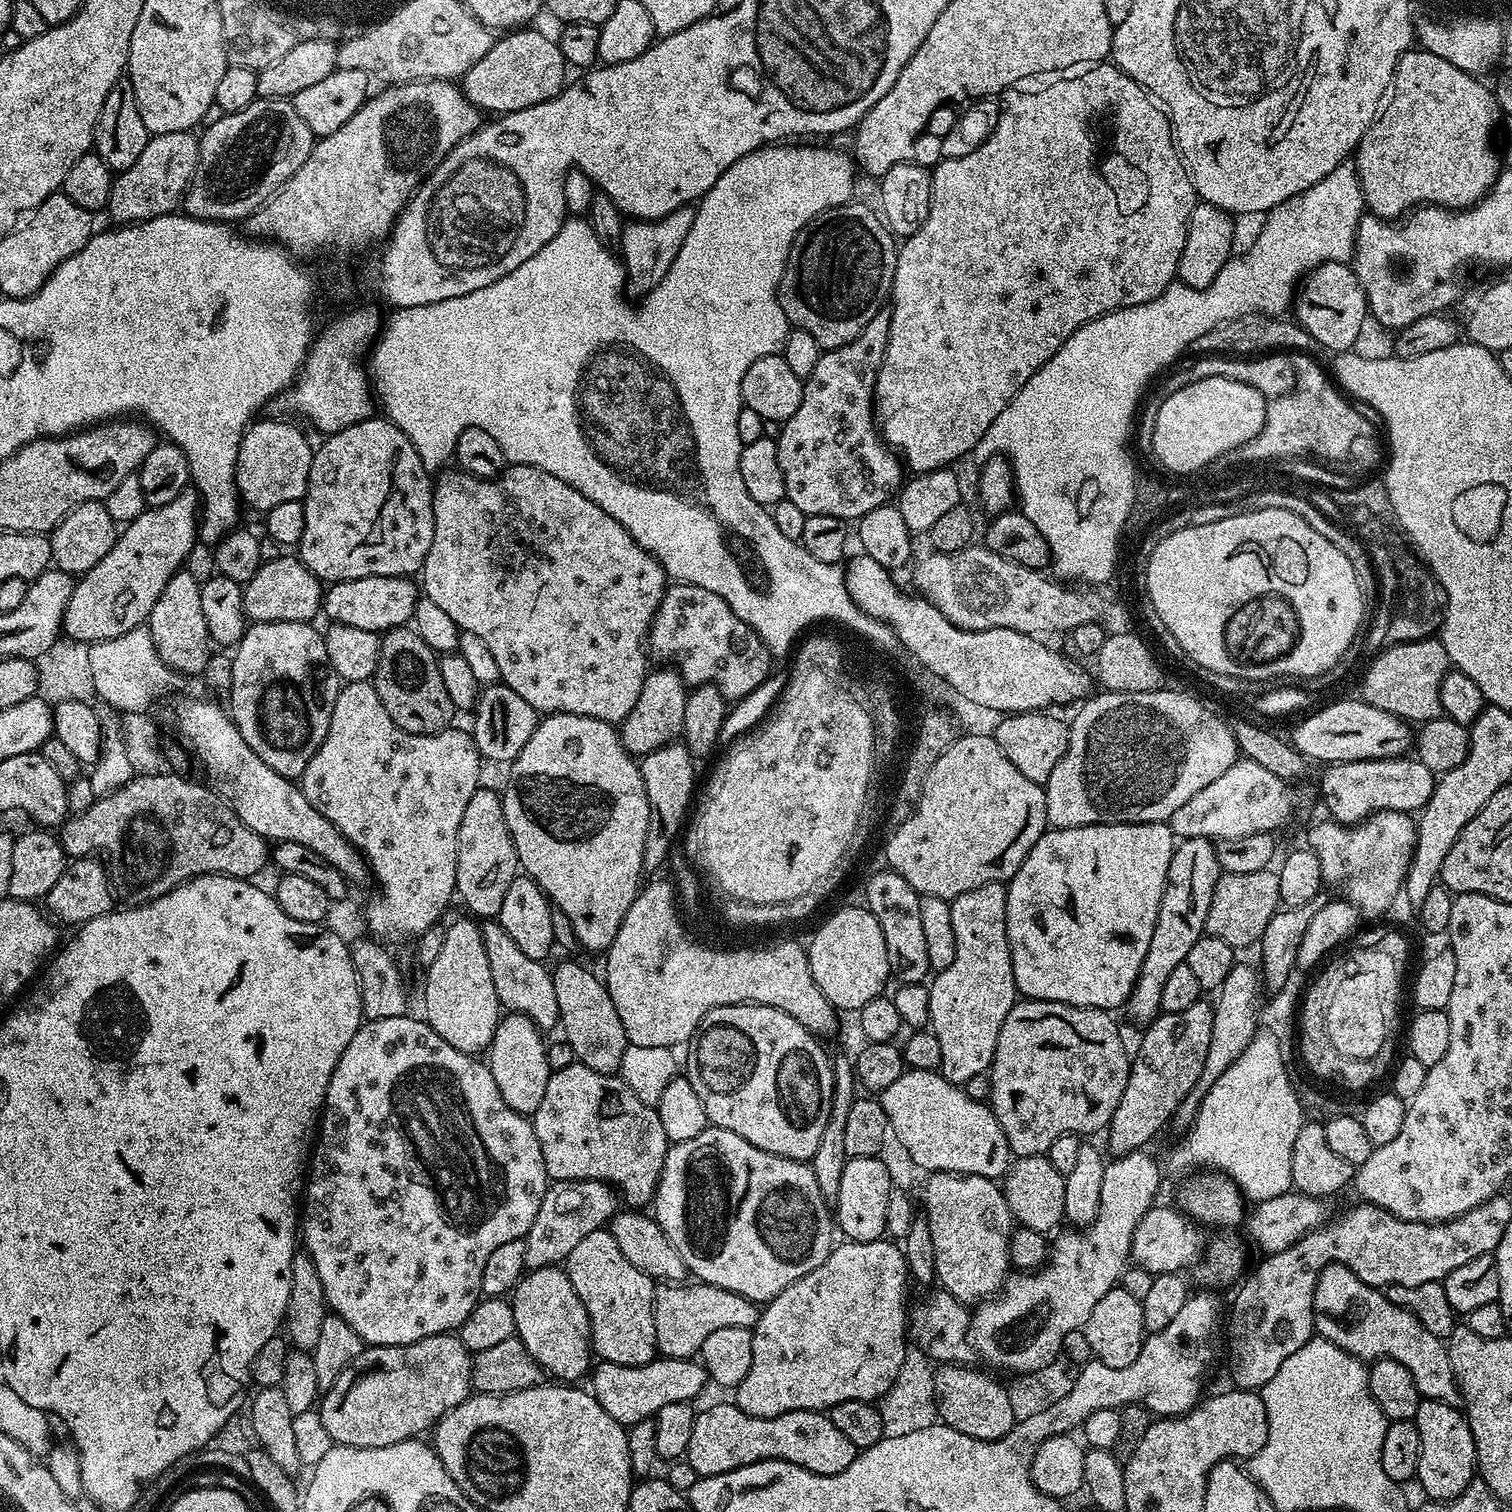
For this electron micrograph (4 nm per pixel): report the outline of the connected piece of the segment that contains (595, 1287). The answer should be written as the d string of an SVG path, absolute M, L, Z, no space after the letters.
M611 1231L586 1234L586 1238L582 1238L574 1250L570 1250L566 1271L574 1290L578 1290L578 1298L582 1298L588 1311L592 1350L600 1360L609 1360L622 1366L642 1366L657 1359L654 1281L642 1274L638 1266L626 1262Z

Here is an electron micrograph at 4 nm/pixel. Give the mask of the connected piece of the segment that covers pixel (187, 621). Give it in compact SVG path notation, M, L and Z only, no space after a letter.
M188 570L175 572L170 582L166 582L166 590L162 590L158 602L154 602L154 610L146 621L162 663L189 678L199 677L203 673L209 656L214 652L206 630L206 617L202 615L200 586L201 581L195 580Z

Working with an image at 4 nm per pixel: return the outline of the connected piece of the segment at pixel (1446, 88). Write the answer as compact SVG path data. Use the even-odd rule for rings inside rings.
M1409 50L1400 57L1390 95L1354 153L1364 206L1371 215L1392 222L1417 206L1467 210L1490 191L1502 168L1497 149L1492 149L1498 101L1493 89L1480 80L1483 79L1458 70L1458 66L1450 66L1438 54Z

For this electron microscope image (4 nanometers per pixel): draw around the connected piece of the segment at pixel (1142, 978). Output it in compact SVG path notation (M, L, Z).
M1209 837L1180 840L1173 847L1166 886L1158 910L1158 922L1154 922L1154 938L1150 938L1150 950L1146 950L1142 970L1126 1005L1126 1012L1134 1019L1144 1020L1143 1022L1156 1019L1160 1012L1162 986L1166 986L1166 978L1170 978L1172 971L1186 963L1194 942L1205 935L1206 914L1210 910L1210 902L1214 898L1216 883L1220 881L1221 875L1216 847Z

